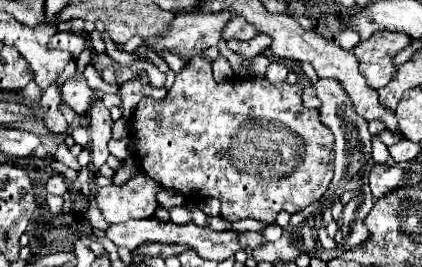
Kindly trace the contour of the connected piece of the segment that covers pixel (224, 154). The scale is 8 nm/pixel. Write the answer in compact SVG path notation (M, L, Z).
M198 53L196 57L190 57L182 71L176 75L176 81L172 85L172 89L168 89L168 95L164 99L154 99L154 97L142 97L136 113L130 121L130 133L132 133L132 141L134 141L134 151L136 157L140 157L140 163L144 167L144 173L148 177L152 177L154 181L162 183L164 187L172 187L176 191L180 191L188 201L200 201L200 193L204 199L220 199L222 203L222 217L228 221L240 221L240 219L258 219L258 221L266 221L266 223L274 223L276 215L282 211L288 213L298 213L300 209L308 207L312 201L318 201L330 181L332 181L332 149L334 149L334 137L332 133L322 125L320 121L320 113L316 109L308 109L302 103L302 85L300 83L270 83L264 77L232 77L226 79L222 83L214 81L212 77L212 61L208 57L204 57L204 53Z

